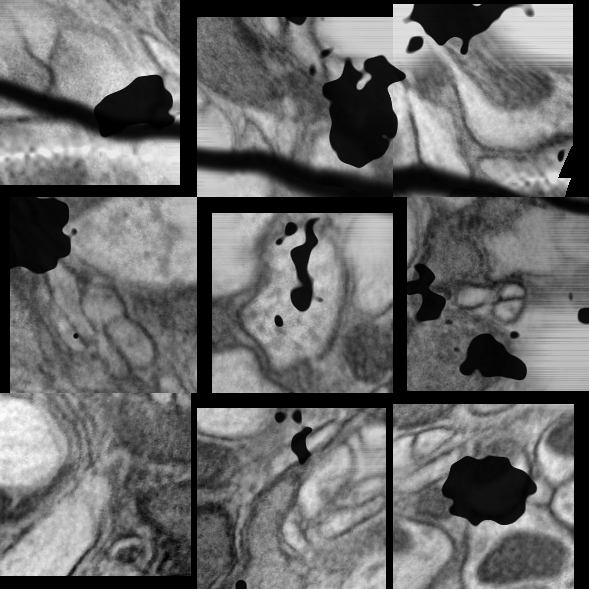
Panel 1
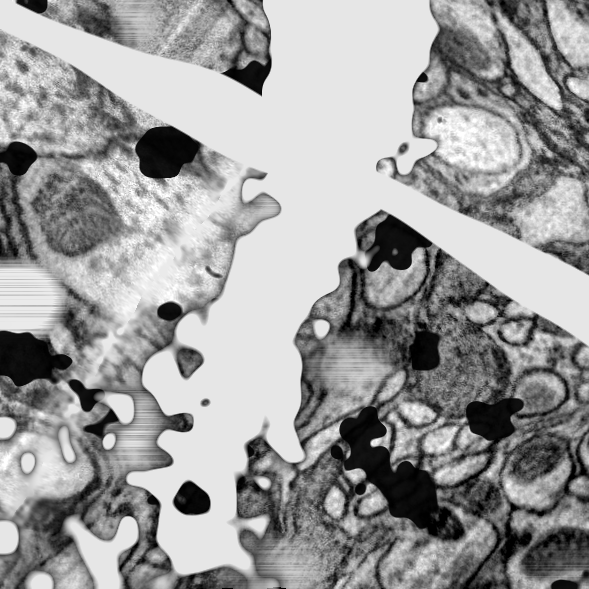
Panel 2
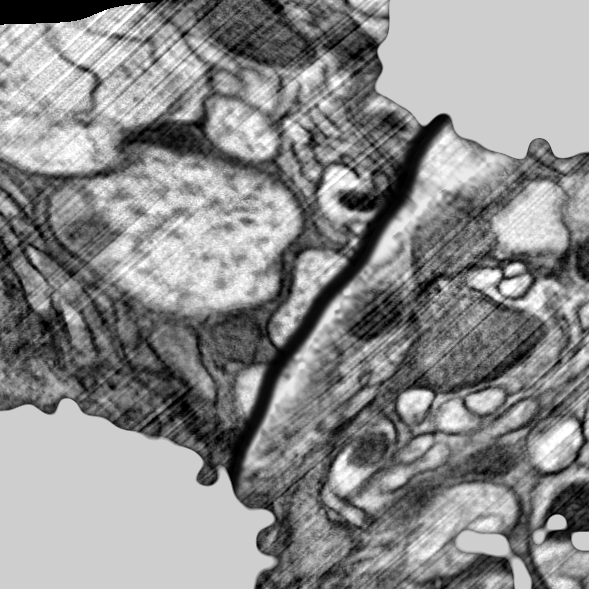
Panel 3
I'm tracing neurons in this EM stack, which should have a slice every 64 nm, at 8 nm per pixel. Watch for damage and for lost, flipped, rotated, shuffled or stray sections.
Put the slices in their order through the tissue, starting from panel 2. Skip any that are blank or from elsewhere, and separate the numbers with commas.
2, 1, 3

